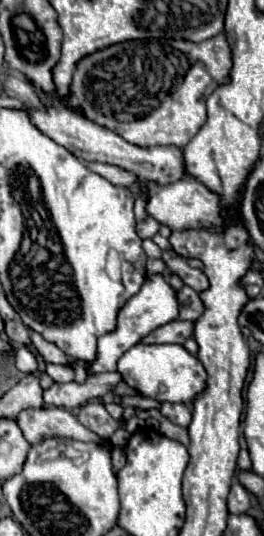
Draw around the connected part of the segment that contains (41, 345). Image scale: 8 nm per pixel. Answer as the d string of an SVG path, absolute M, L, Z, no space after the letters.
M30 330L30 338L32 338L32 344L36 346L36 350L44 356L44 360L46 362L52 362L52 364L60 364L60 366L64 366L64 364L68 364L68 356L56 346L56 344L52 344L52 342L46 342L40 334L36 334L36 332L32 332Z

